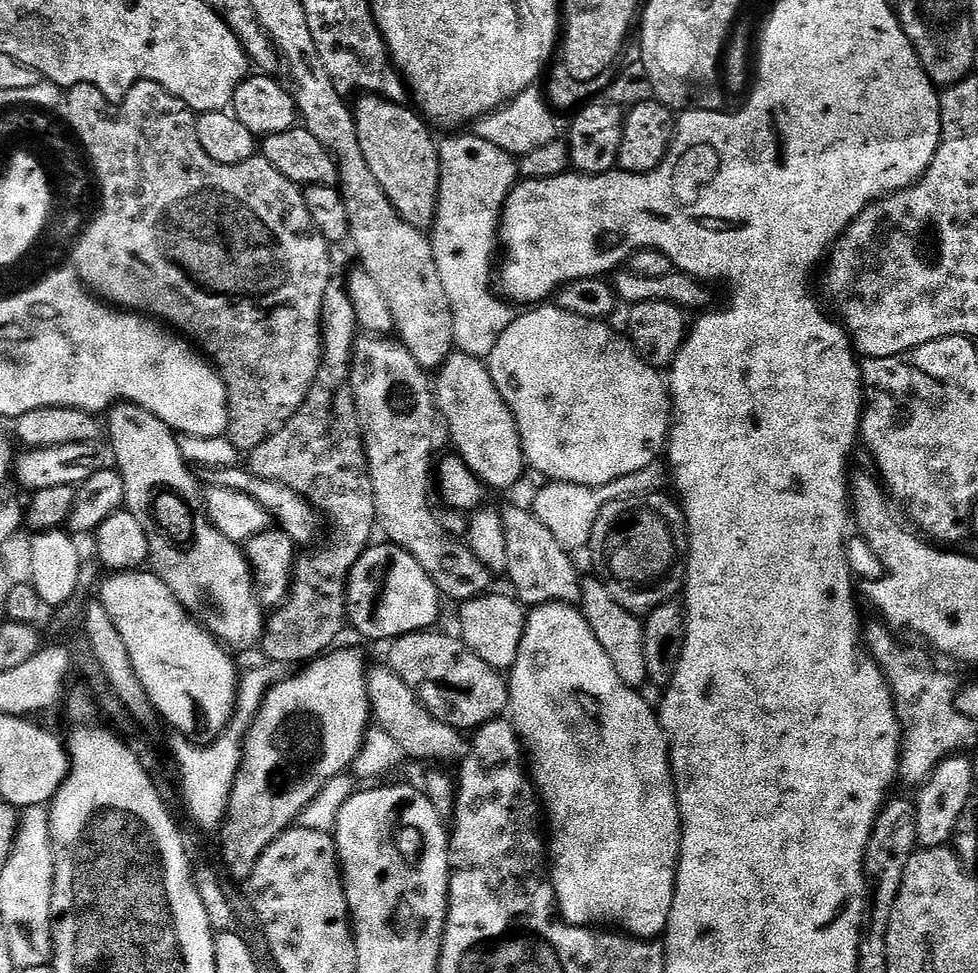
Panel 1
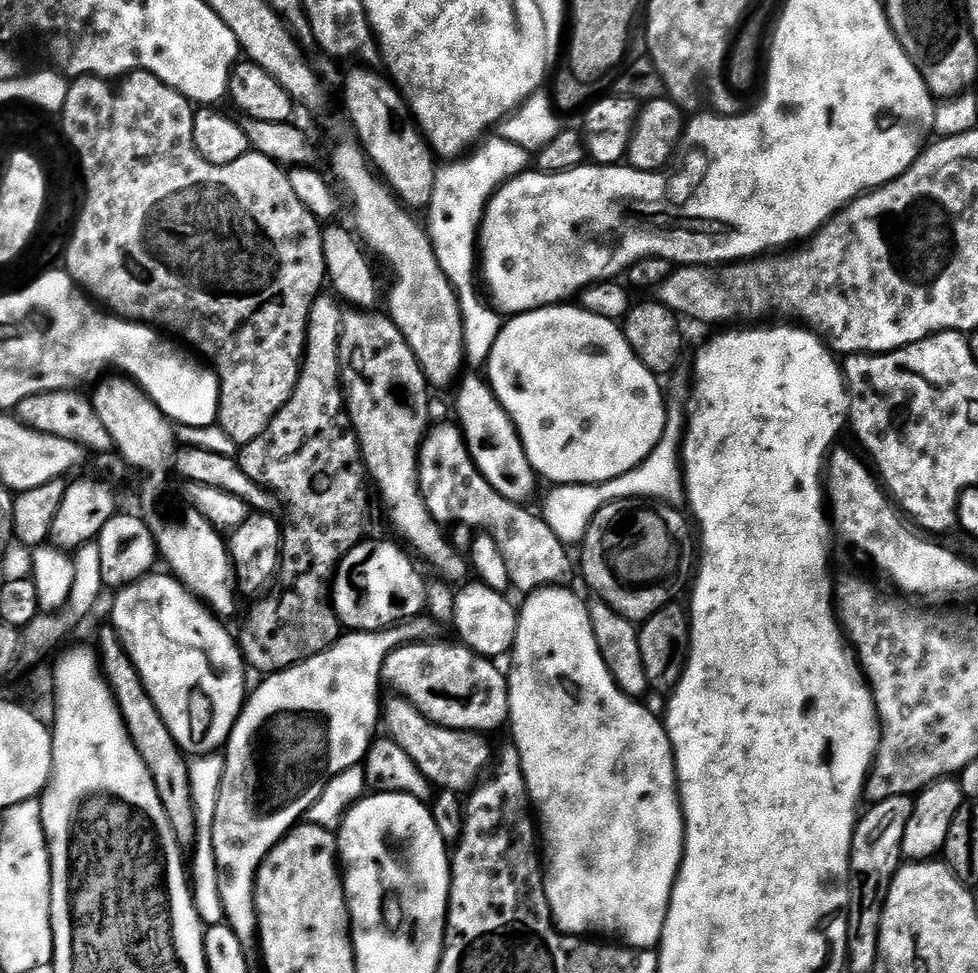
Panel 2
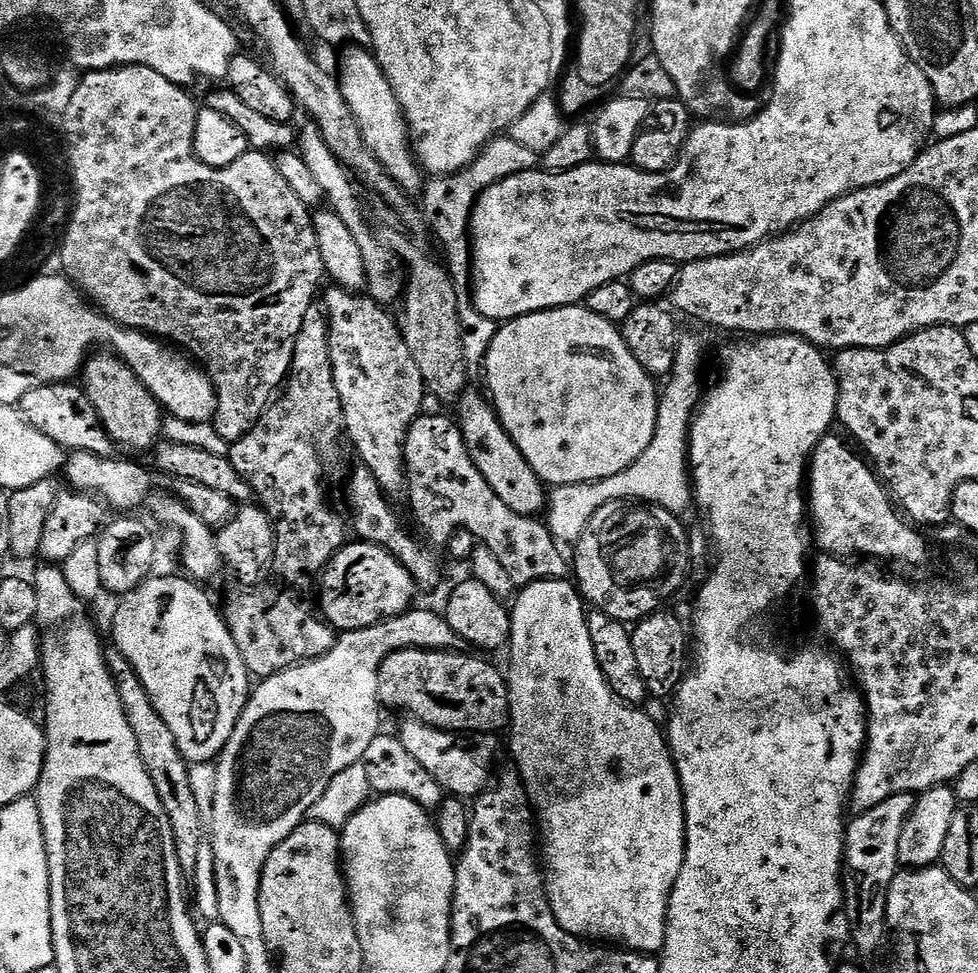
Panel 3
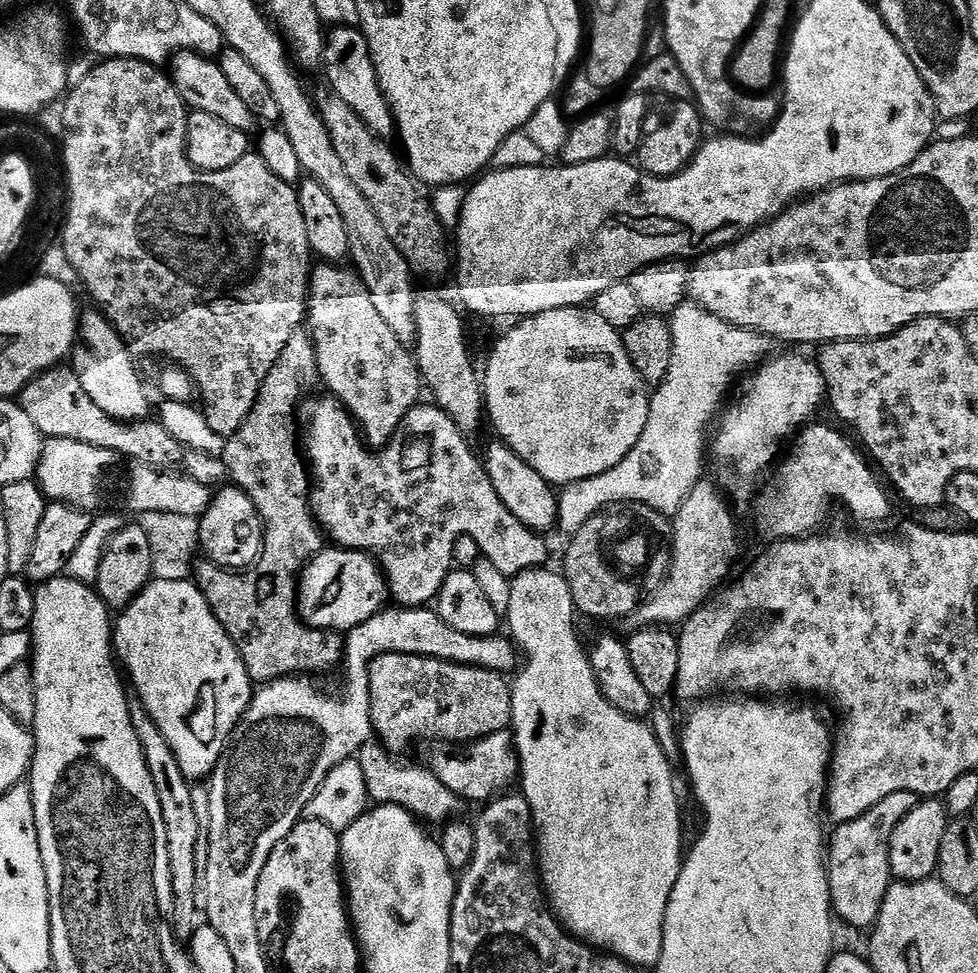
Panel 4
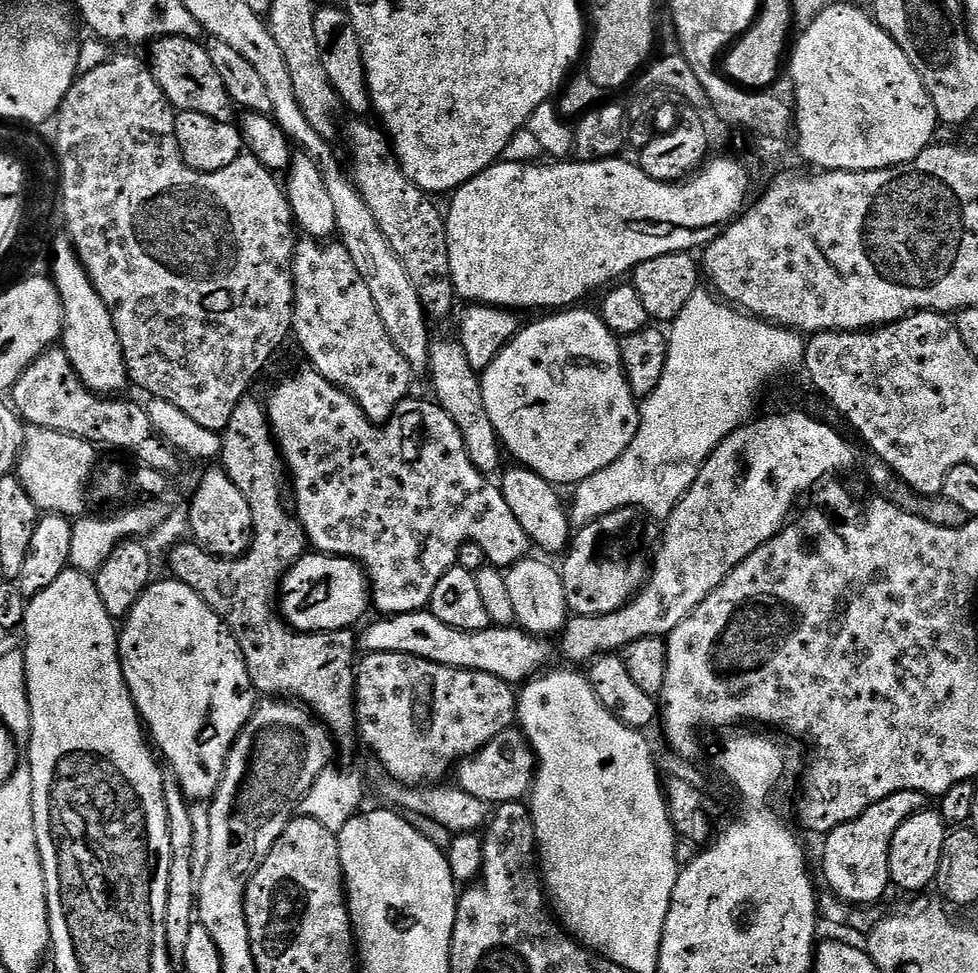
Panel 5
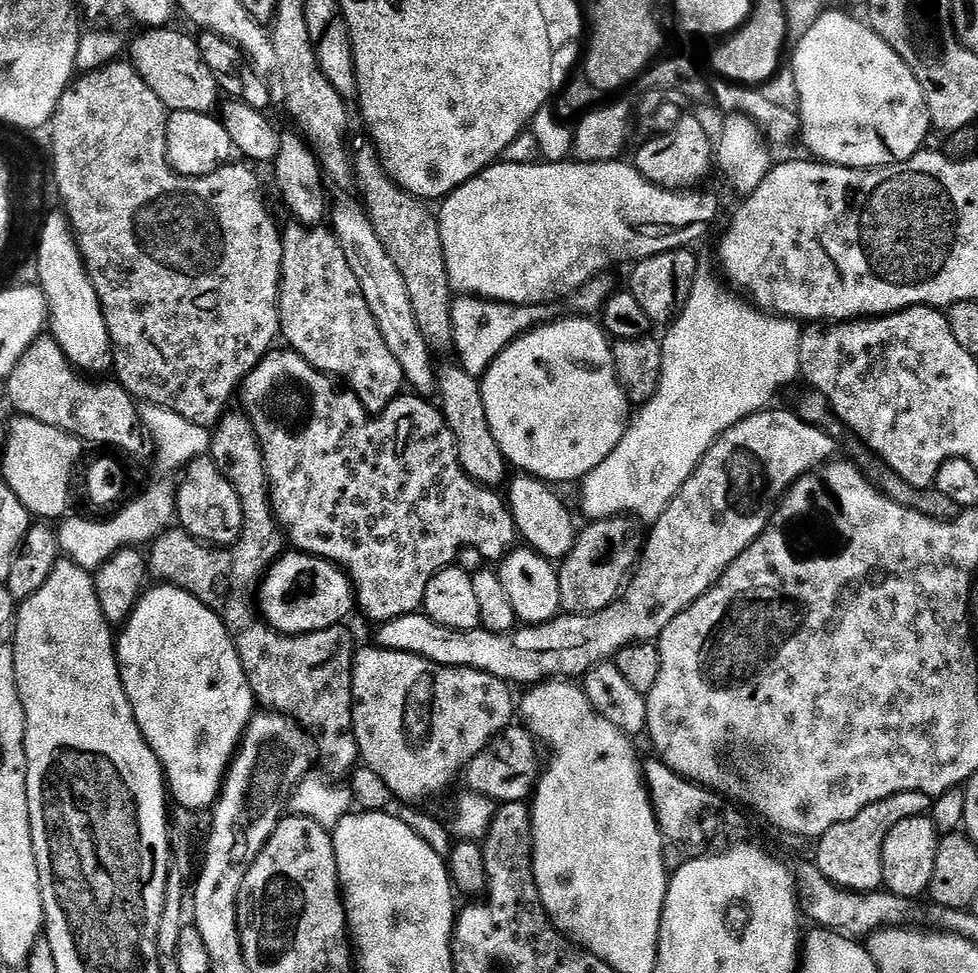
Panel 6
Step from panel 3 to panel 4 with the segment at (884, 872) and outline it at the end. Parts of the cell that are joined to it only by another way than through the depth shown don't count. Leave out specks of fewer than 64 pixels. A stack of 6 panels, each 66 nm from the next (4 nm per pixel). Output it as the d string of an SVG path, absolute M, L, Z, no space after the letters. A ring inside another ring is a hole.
M912 792L890 794L890 798L882 798L882 802L866 810L866 814L845 824L835 825L836 833L833 836L831 833L826 848L828 881L835 915L839 919L841 916L850 927L868 930L875 925L888 887L894 882L890 870L890 838L898 822L902 822L902 818L914 810L917 802L918 797Z

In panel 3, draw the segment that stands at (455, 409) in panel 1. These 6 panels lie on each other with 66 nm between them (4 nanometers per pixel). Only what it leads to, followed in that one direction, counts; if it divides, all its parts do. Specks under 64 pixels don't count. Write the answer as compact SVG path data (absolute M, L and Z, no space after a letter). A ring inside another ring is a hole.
M465 391L458 401L458 427L464 434L464 441L474 466L478 466L482 478L490 482L494 494L498 494L498 498L502 498L502 502L506 502L506 506L510 506L514 514L539 517L546 508L545 485L502 426L495 407L485 397L484 401L478 393L472 391Z

